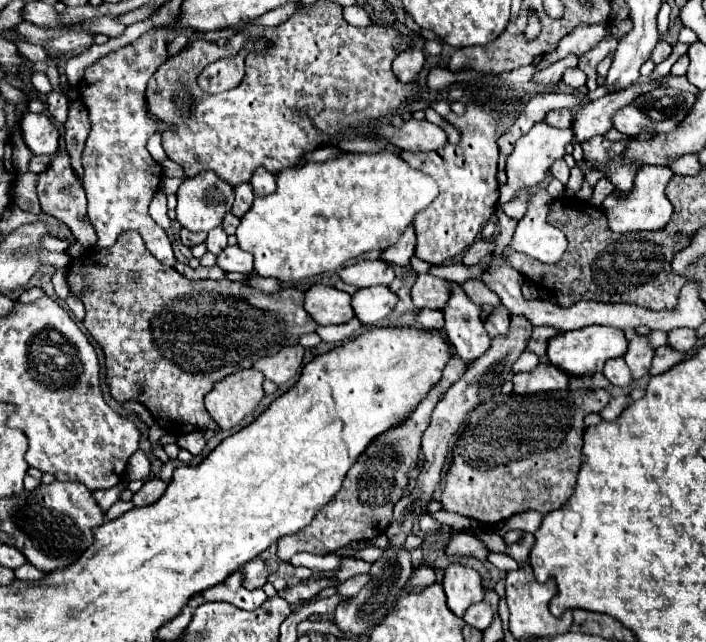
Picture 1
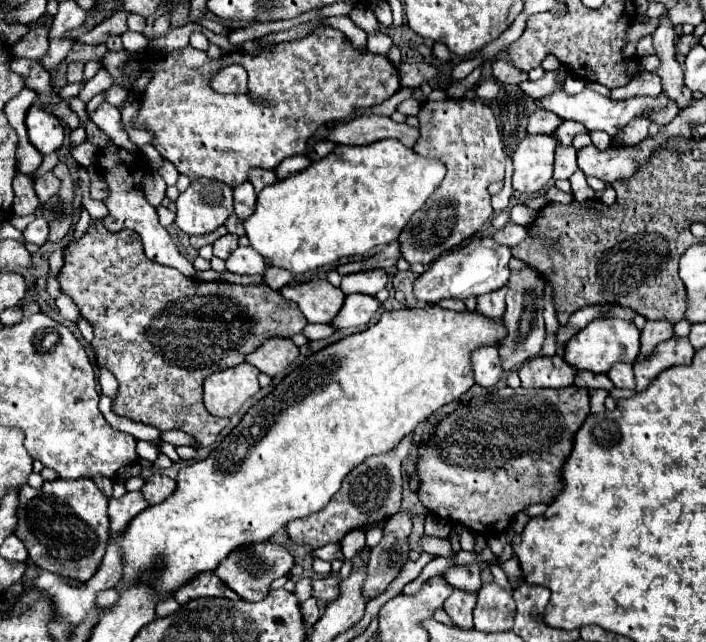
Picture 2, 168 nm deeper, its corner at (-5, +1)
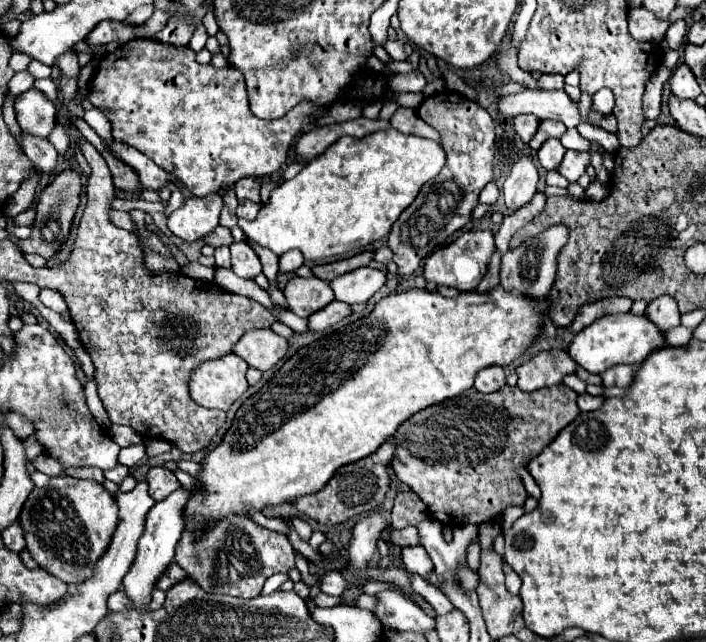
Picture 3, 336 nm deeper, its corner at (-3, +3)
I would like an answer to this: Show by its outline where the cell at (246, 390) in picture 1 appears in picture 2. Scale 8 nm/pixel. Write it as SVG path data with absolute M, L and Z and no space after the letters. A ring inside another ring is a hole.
M241 363L231 369L211 373L203 381L203 403L215 417L231 417L237 409L259 391L259 369Z

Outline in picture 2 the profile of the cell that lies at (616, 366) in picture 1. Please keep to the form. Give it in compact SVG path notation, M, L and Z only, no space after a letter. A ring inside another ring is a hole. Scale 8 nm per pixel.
M615 363L607 377L613 381L615 387L621 387L621 389L635 389L635 377L633 377L633 365L629 363Z

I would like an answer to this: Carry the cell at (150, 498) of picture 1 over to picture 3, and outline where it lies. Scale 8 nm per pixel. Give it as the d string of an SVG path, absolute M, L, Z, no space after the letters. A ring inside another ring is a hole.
M151 467L147 473L147 483L149 483L149 495L155 501L169 497L173 491L177 491L181 487L181 483L175 479L175 475L165 467Z

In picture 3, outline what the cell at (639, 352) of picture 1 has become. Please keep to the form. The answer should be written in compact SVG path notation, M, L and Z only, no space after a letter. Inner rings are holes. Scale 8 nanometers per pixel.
M665 295L665 297L655 299L653 303L649 303L645 315L649 317L651 323L655 323L659 327L659 331L667 333L667 331L671 331L673 327L679 325L679 315L681 313L677 309L675 299L671 299L671 297Z

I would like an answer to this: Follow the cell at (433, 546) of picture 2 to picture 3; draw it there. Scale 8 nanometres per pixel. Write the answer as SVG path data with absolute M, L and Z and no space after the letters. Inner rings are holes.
M405 527L405 529L393 529L391 531L391 541L399 547L411 547L411 545L421 545L417 529L415 527Z

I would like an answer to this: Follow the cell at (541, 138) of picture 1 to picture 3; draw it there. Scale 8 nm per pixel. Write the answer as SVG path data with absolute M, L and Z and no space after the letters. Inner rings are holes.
M523 155L511 167L509 177L505 179L505 185L503 185L505 205L513 211L527 205L537 193L537 181L539 181L539 171L537 171L535 159L531 155Z

